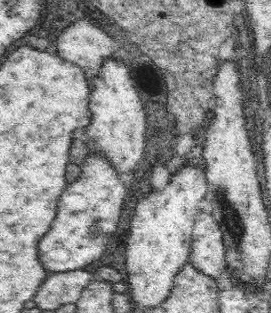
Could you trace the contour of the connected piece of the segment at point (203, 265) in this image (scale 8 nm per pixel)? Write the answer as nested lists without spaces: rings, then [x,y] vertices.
[[[198,212],[193,223],[189,263],[214,280],[226,266],[226,245],[219,224],[211,214]]]

